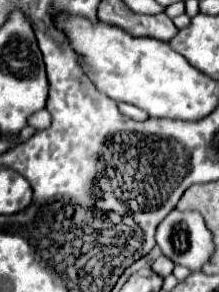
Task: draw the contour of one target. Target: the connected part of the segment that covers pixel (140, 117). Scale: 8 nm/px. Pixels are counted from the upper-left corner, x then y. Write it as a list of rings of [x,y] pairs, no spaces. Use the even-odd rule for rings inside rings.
[[[119,103],[119,111],[127,117],[131,117],[131,119],[137,119],[137,121],[145,121],[149,117],[143,109],[139,109],[135,105],[129,105],[129,103]]]

